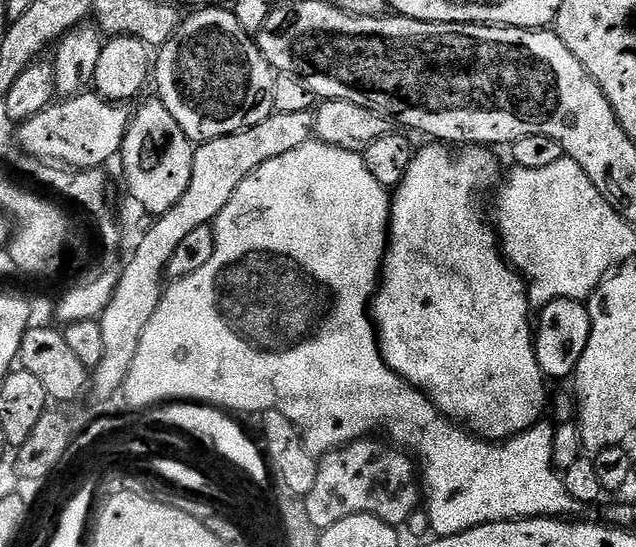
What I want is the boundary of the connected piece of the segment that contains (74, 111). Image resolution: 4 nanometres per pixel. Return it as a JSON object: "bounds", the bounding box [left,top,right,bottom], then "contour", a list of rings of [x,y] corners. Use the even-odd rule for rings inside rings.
{"bounds":[16,93,131,169],"contour":[[[97,93],[71,95],[27,119],[17,128],[16,135],[22,138],[21,150],[31,159],[45,159],[70,169],[102,169],[113,155],[115,158],[121,152],[131,117],[126,109]]]}

